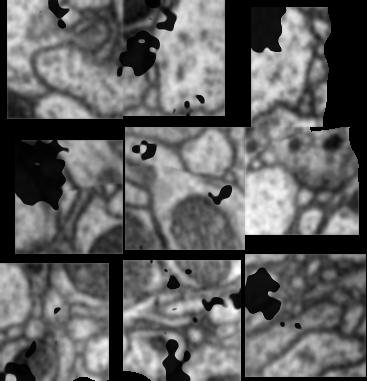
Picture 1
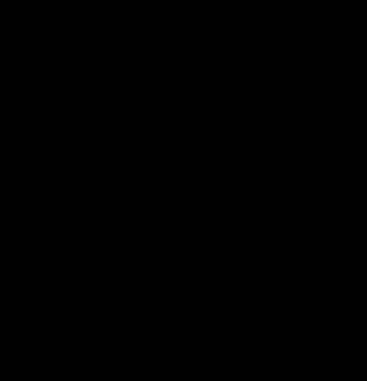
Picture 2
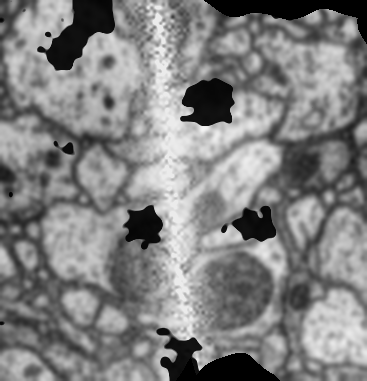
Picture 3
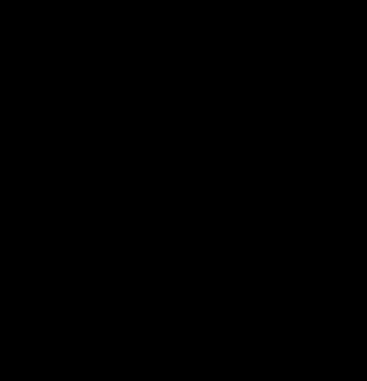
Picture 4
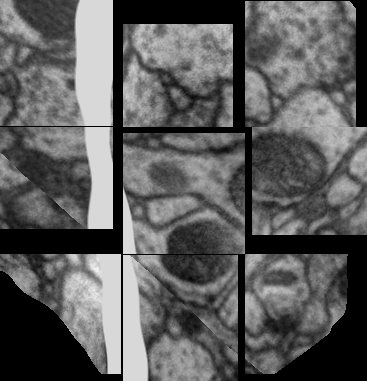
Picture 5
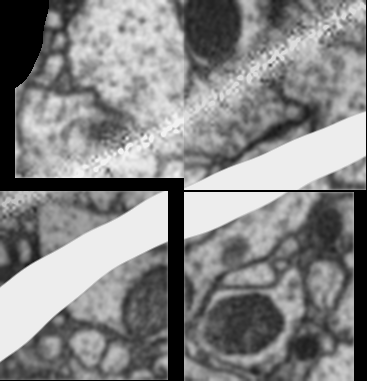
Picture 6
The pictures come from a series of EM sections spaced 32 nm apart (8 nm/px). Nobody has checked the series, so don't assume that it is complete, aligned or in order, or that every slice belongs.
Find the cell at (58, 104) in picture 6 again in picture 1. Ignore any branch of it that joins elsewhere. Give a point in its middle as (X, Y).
(273, 132)

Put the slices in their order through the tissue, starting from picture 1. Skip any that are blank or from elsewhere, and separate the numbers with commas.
1, 3, 5, 6

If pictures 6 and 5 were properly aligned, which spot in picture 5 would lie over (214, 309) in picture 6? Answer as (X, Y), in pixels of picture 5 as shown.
(220, 227)

